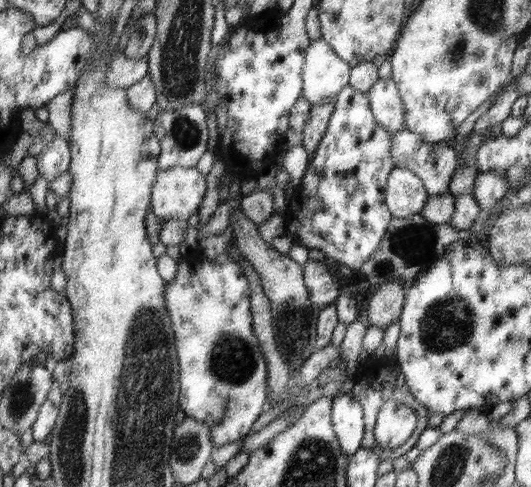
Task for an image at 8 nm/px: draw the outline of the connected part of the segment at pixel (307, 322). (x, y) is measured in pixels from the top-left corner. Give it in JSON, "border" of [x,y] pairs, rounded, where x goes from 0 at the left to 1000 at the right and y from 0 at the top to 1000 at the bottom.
{"border":[[[452,421],[444,423],[431,441],[431,458],[441,470],[444,505],[452,511],[460,532],[478,548],[480,561],[492,573],[492,591],[508,618],[522,719],[527,729],[535,727],[544,737],[546,747],[567,756],[597,717],[593,710],[595,651],[605,639],[605,632],[582,614],[571,569],[571,546],[561,544],[544,522],[525,520],[501,499],[488,483],[486,464],[460,441]]]}

